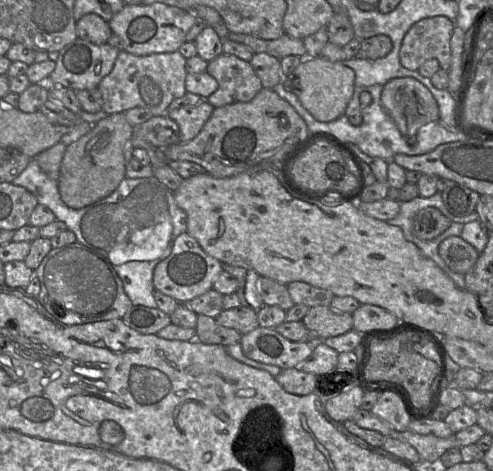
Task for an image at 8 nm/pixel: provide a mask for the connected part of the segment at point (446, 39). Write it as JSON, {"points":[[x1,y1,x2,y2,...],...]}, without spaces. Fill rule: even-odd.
{"points":[[445,16,424,18,411,26,405,34,399,51,399,60,403,67,417,71,427,60,437,59,440,68,449,71,451,65,451,36,455,24]]}

